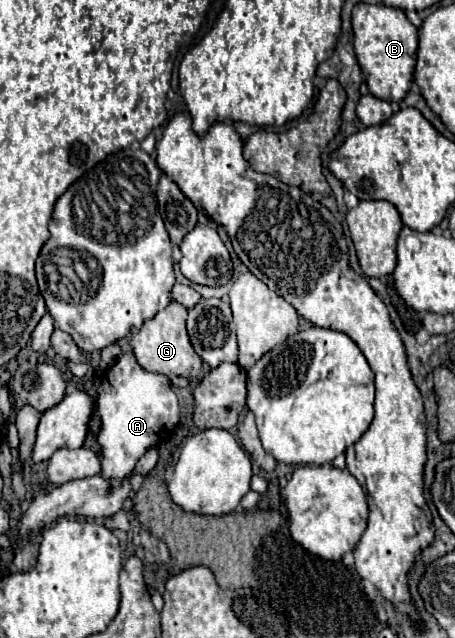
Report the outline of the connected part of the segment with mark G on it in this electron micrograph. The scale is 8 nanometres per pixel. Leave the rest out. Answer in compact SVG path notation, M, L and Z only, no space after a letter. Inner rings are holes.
M172 300L162 312L158 312L154 318L146 320L142 328L132 334L130 346L134 350L134 356L138 364L156 374L164 374L168 378L172 376L184 376L184 378L198 378L202 374L202 360L196 356L190 338L186 334L186 314L188 310L182 304L176 304Z

